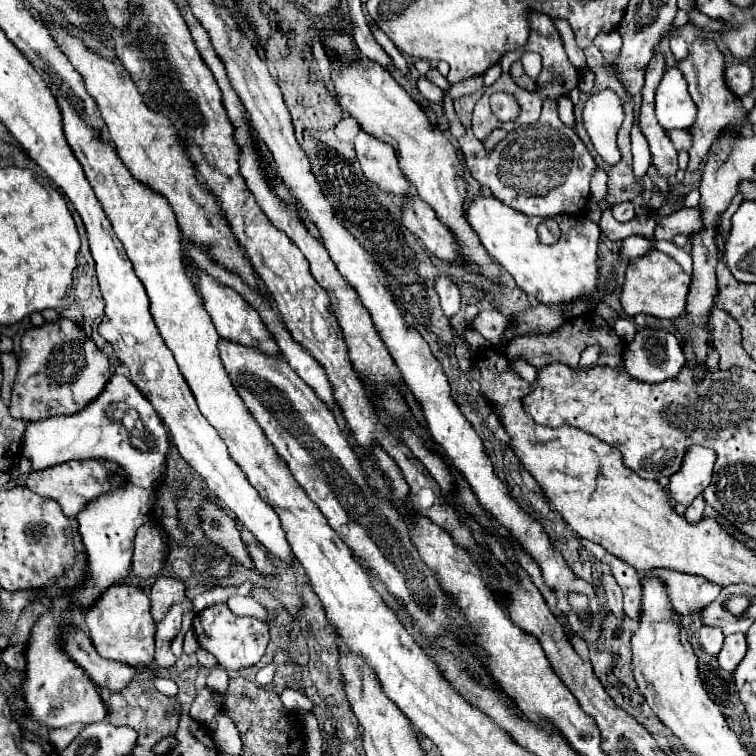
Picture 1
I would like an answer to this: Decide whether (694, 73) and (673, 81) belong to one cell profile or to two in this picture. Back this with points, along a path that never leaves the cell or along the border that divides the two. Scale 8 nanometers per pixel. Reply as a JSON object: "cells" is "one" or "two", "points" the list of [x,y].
{"cells":"two","points":[[677,66],[682,76],[686,79],[688,92],[697,106],[696,121],[689,129]]}

